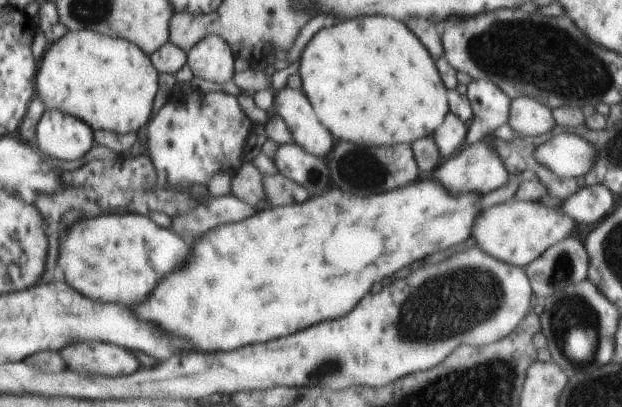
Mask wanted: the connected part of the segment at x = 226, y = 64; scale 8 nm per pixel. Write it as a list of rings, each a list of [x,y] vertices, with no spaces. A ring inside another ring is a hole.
[[[218,35],[205,36],[196,46],[190,48],[186,65],[193,76],[208,82],[224,84],[234,74],[234,56],[228,42]]]

